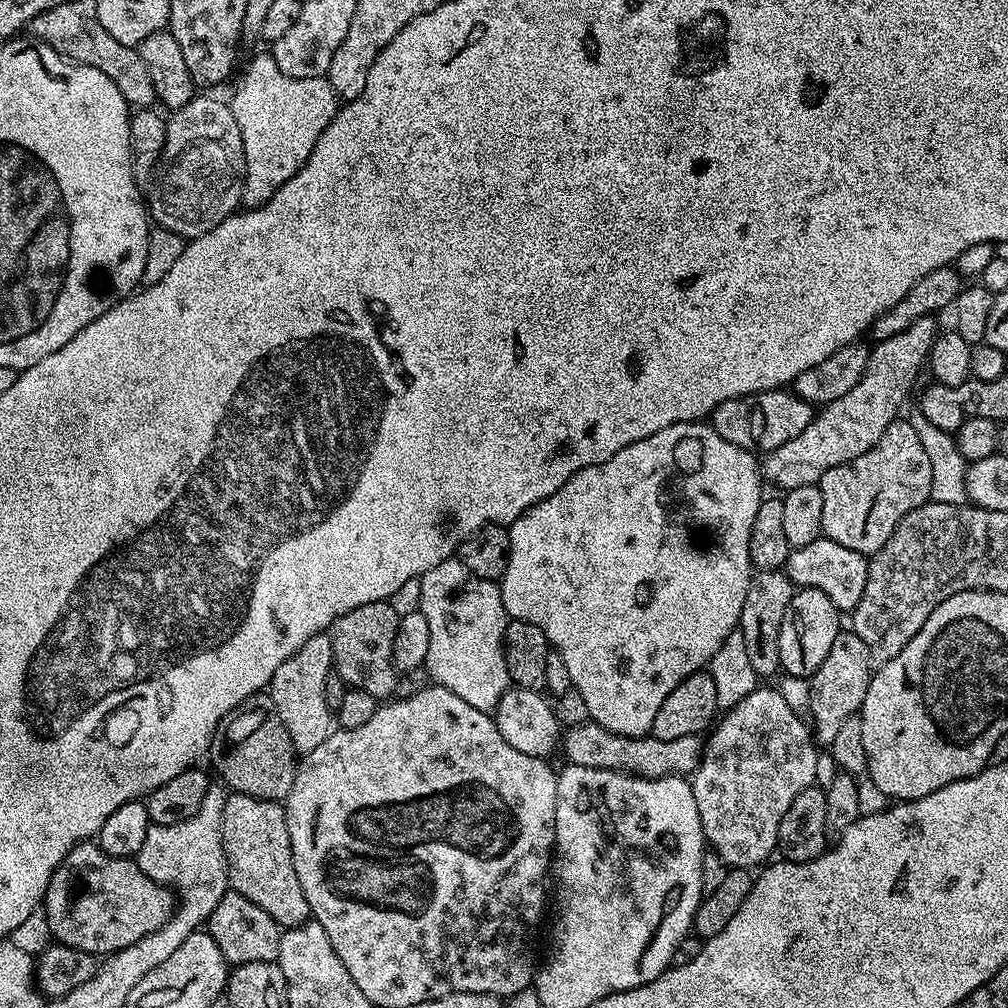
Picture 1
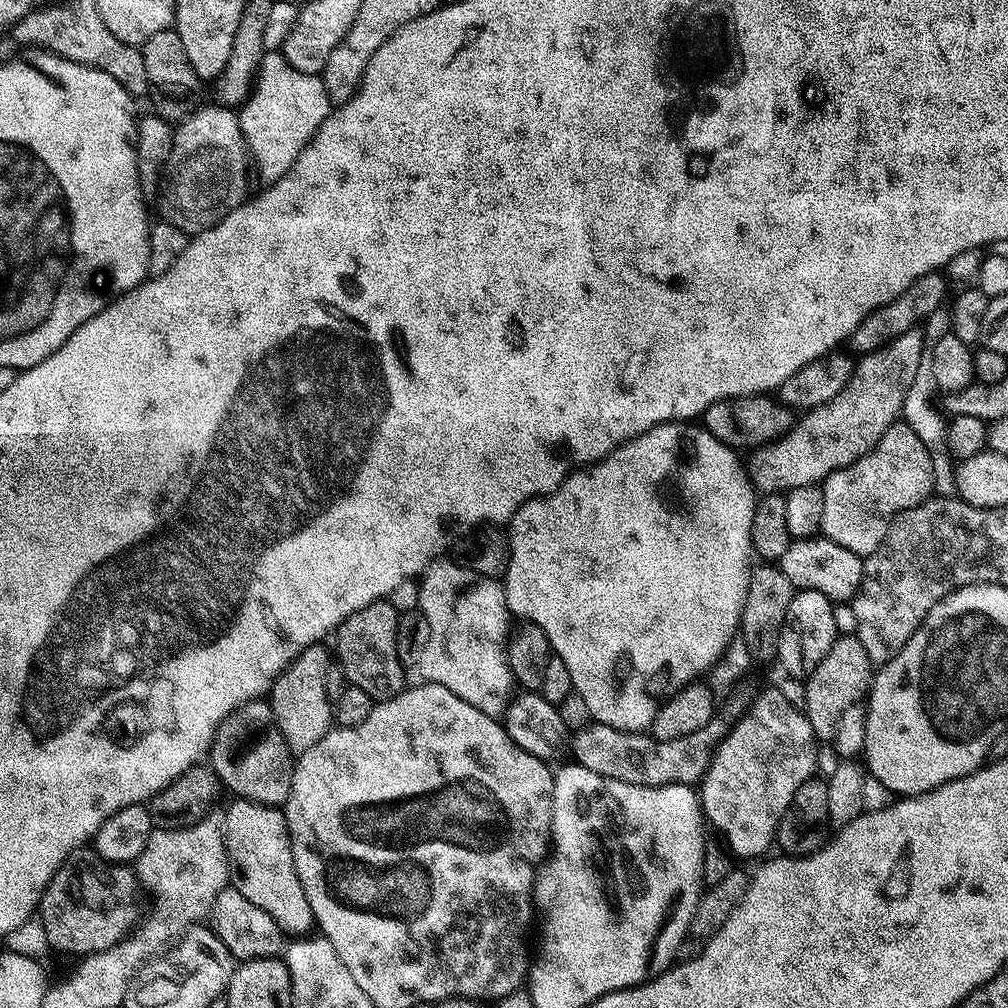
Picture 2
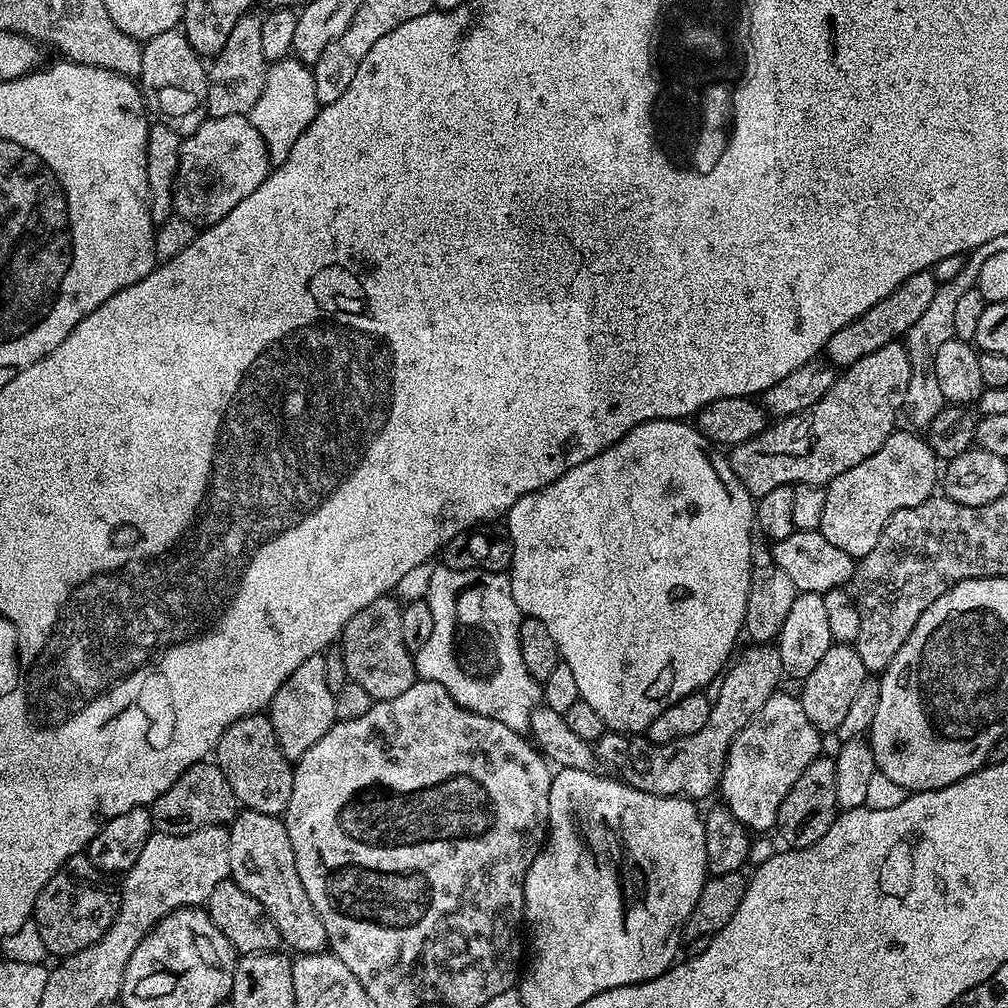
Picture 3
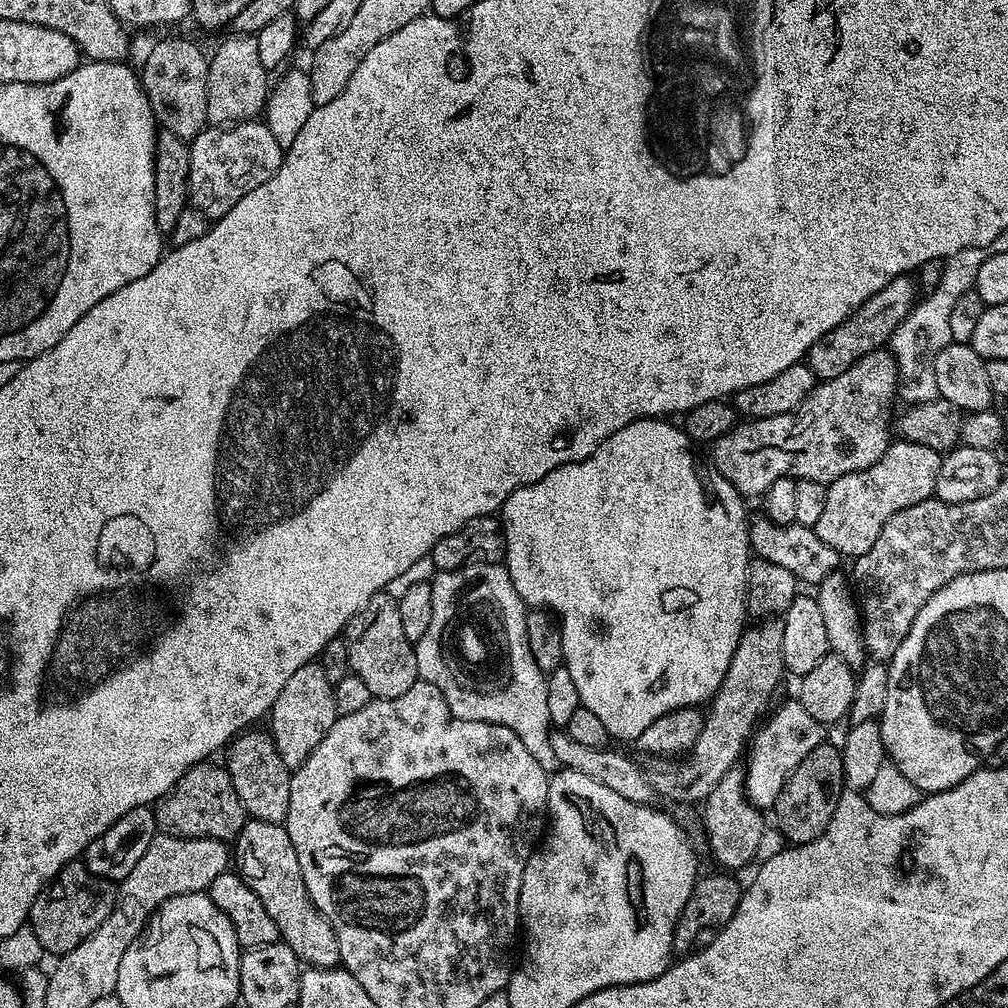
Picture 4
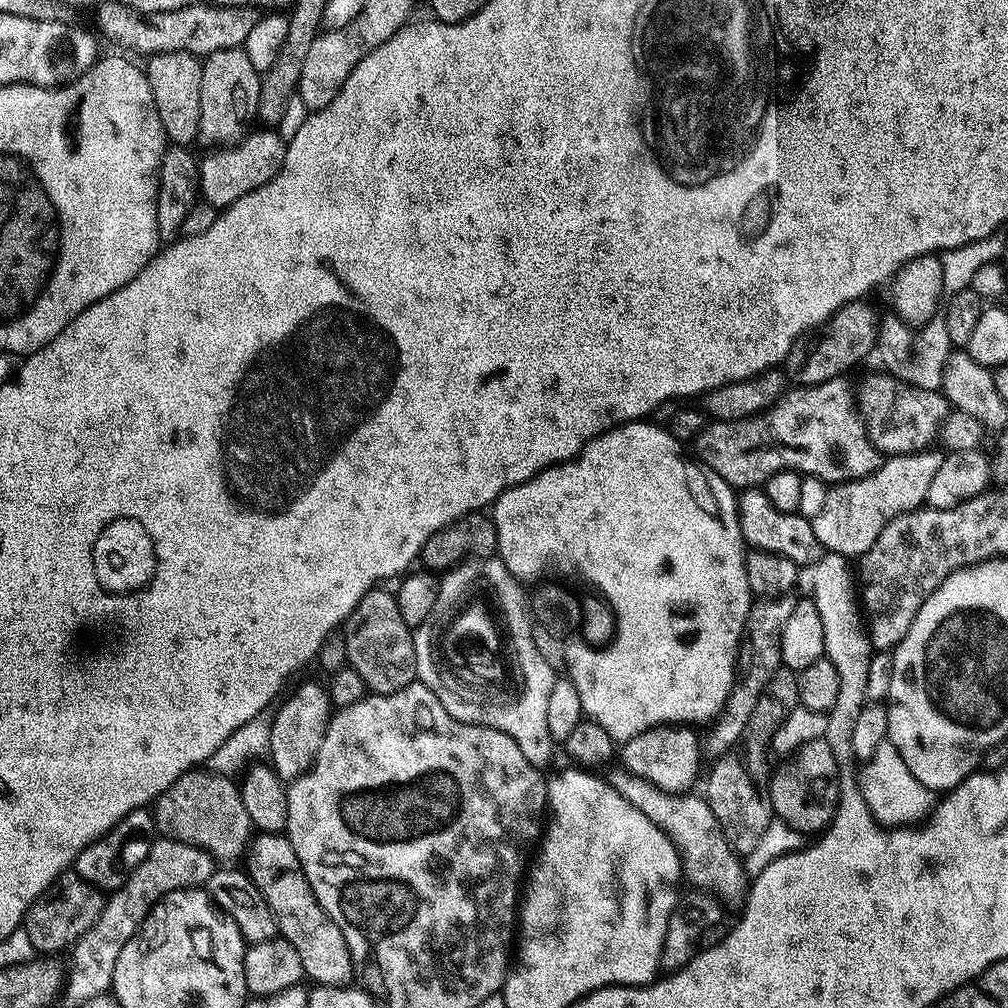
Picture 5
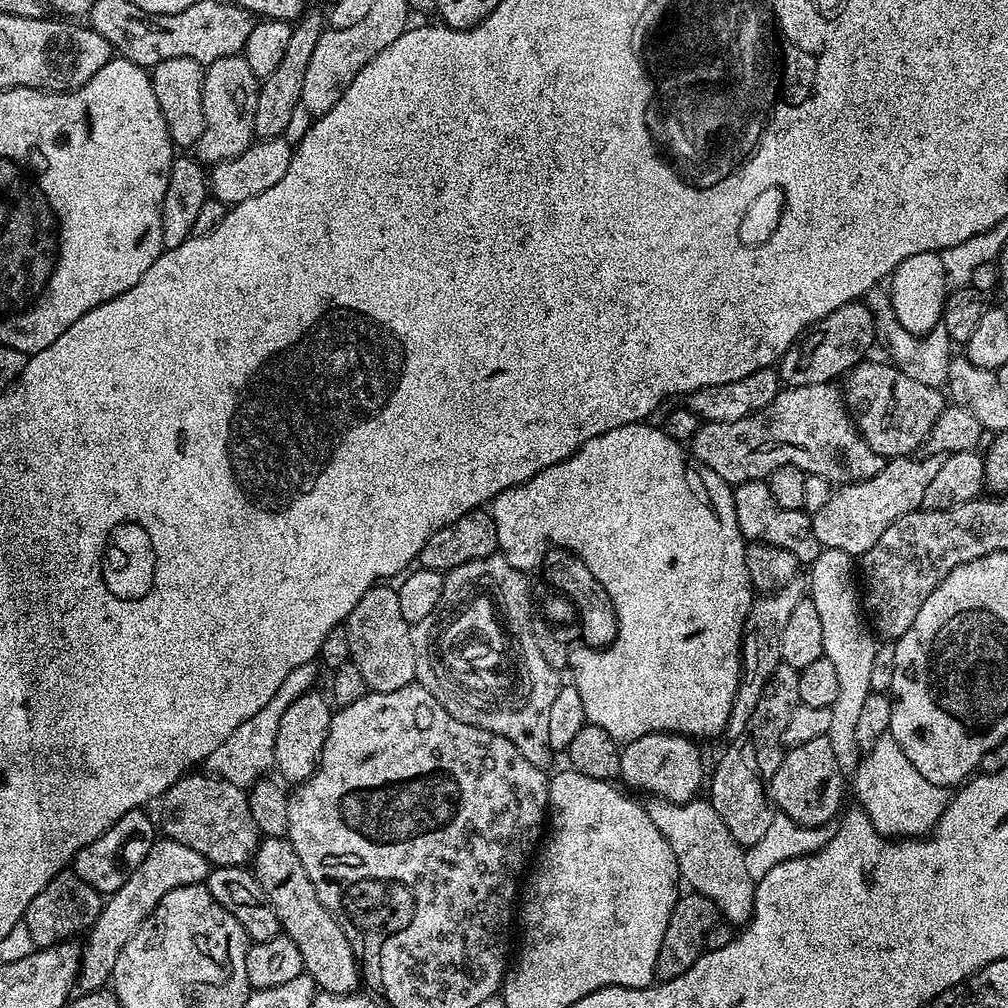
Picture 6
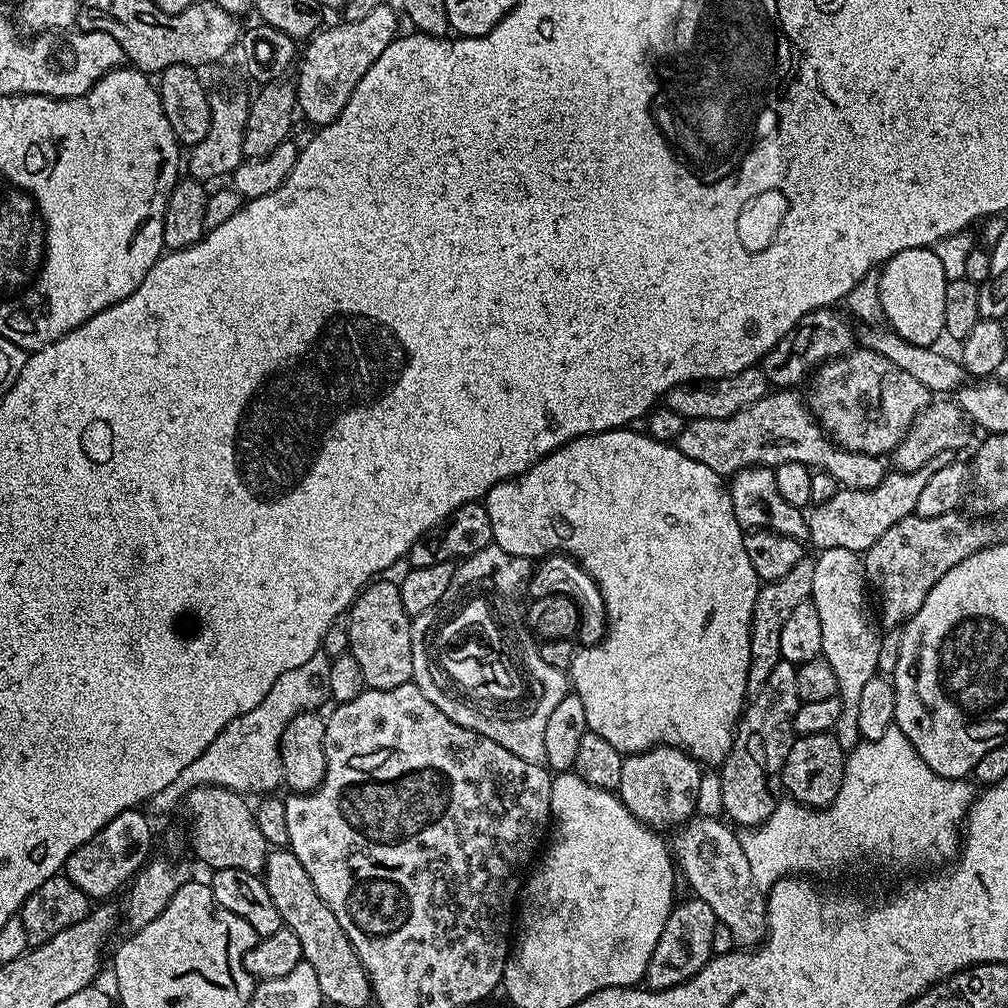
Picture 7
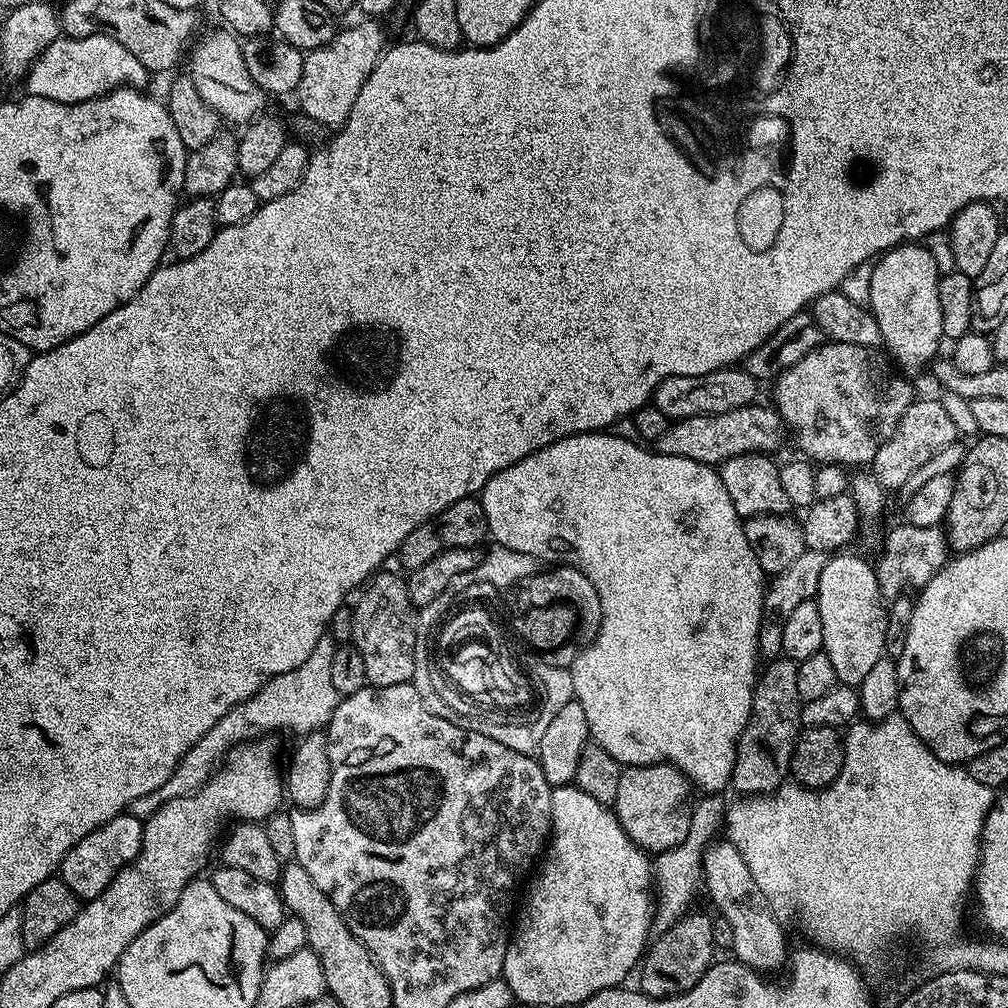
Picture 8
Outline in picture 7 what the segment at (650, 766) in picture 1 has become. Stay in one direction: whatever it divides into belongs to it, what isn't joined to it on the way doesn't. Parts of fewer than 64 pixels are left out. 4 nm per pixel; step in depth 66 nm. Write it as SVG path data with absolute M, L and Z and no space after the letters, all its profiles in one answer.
M805 558L786 574L786 578L769 580L763 585L754 602L754 614L752 615L752 627L750 628L750 666L748 667L748 690L755 694L766 682L770 670L778 666L780 661L780 647L782 646L782 622L786 622L787 616L794 611L802 601L809 599L814 586L814 563Z

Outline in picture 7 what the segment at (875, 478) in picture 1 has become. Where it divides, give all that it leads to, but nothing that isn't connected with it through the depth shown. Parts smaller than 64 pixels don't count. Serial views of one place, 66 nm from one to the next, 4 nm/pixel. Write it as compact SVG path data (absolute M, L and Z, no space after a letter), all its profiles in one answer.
M953 453L938 454L938 458L930 458L926 466L913 472L889 471L876 488L840 488L834 498L826 498L826 502L815 505L807 513L810 544L816 550L837 548L861 554L867 552L874 542L878 542L878 538L882 538L882 534L886 534L886 530L890 530L890 526L894 526L894 522L902 522L902 518L915 513L918 497L926 487L926 482L930 482L930 477L937 470L942 470L942 466L953 463L953 460Z

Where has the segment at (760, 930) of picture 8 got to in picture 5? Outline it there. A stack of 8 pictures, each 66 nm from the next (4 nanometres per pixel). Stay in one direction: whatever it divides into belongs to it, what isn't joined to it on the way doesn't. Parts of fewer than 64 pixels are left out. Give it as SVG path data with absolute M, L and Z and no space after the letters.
M615 767L606 773L608 784L615 792L622 794L622 798L626 798L630 806L642 810L642 814L646 814L646 818L650 818L654 826L658 826L672 839L672 845L680 855L683 879L687 883L689 880L692 883L690 885L697 889L713 893L725 901L739 901L745 895L750 880L744 871L741 857L726 842L707 799L700 794L692 796L693 794L663 792L629 768Z

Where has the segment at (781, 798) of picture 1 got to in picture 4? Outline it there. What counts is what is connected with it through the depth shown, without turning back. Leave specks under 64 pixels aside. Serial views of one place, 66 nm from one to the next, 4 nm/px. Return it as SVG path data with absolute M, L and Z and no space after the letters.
M792 698L785 704L778 704L771 709L767 719L753 731L746 748L748 764L743 765L745 793L749 802L761 810L775 809L776 799L778 794L782 794L782 786L788 775L798 770L798 762L802 762L802 758L810 754L810 750L814 750L826 740L825 725L810 718L806 706L802 706L799 699Z

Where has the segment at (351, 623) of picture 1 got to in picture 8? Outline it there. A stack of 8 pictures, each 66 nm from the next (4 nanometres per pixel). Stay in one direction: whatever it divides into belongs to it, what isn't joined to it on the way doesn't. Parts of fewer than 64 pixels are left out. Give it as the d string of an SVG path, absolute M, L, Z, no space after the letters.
M388 571L373 575L355 597L356 604L351 605L354 614L352 644L358 654L362 654L362 662L366 662L366 678L373 688L407 684L418 672L418 609L408 593L407 579Z

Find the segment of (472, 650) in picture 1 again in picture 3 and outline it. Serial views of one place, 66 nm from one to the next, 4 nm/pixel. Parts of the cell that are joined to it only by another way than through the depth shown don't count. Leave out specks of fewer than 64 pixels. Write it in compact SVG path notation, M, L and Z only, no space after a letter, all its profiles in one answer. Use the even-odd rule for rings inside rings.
M440 570L440 573L428 584L426 599L430 606L430 614L434 614L434 630L430 633L432 641L444 644L450 638L454 620L472 620L484 624L490 632L496 632L504 640L502 650L502 670L492 678L492 682L480 683L467 680L460 675L451 653L445 648L427 648L414 654L416 674L419 679L438 682L438 686L446 686L446 694L458 702L466 710L474 714L482 714L486 718L494 718L494 722L502 722L502 726L510 726L510 730L521 734L527 733L532 727L532 711L538 707L542 696L541 685L526 670L526 662L522 662L520 649L520 621L522 613L518 602L514 602L512 582L508 572L487 572L486 578L476 580L472 588L466 588L467 579L471 577L470 570L453 572ZM462 588L462 590L460 590ZM462 592L456 598L452 608L452 595Z

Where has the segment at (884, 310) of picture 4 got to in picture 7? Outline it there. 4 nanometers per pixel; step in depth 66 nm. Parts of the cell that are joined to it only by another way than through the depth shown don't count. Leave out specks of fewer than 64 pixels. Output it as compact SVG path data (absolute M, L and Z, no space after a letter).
M820 308L799 320L796 328L790 330L790 334L786 334L786 338L782 338L778 346L774 346L774 350L764 355L762 367L769 385L776 390L795 389L800 386L796 384L802 383L804 379L805 383L826 361L836 360L853 351L854 328L852 332L848 325L849 317L844 316L839 316L832 308Z

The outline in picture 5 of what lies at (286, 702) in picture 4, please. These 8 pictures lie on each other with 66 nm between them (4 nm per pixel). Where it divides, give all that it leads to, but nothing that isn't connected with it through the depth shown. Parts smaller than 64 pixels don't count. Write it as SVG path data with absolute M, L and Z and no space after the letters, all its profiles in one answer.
M323 683L300 684L290 692L279 701L281 704L276 716L271 717L272 729L267 751L272 768L285 782L294 781L311 769L322 746L322 738L326 738L328 722L334 715L332 701L329 700L327 687Z

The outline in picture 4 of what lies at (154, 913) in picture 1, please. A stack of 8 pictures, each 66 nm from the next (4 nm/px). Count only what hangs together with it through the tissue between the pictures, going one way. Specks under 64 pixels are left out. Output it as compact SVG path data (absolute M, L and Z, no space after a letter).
M73 862L66 865L38 894L28 915L28 923L32 925L34 934L38 934L38 942L42 942L45 953L52 955L53 952L53 957L59 958L74 950L78 942L90 938L90 934L106 922L115 901L113 881L99 880L88 873L88 867L82 862Z

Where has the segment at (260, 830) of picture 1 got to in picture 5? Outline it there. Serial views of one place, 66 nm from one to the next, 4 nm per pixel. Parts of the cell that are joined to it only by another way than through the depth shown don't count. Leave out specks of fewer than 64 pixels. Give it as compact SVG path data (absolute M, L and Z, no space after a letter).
M278 832L253 835L246 848L247 858L248 877L258 886L262 898L266 898L266 906L270 906L270 914L274 914L277 933L298 950L305 977L312 979L313 985L347 985L353 979L354 965L346 938L342 938L342 930L338 930L326 910L322 910L287 835Z

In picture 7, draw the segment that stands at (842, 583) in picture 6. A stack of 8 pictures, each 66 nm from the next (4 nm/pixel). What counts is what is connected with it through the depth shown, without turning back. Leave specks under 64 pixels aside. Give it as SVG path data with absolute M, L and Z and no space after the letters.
M826 548L817 556L820 557L815 557L814 560L814 586L810 599L822 622L822 659L830 662L830 670L834 670L834 678L838 678L836 690L842 714L838 714L834 735L841 748L851 750L861 741L858 730L858 698L862 695L866 682L878 675L876 667L881 633L876 632L868 617L869 593L866 591L861 553Z

